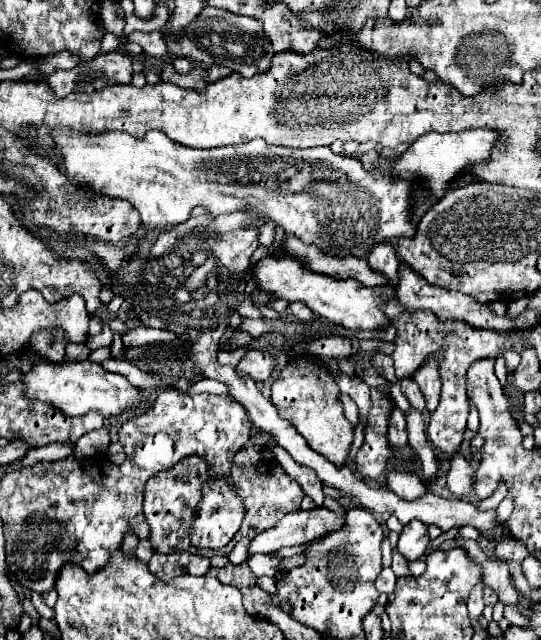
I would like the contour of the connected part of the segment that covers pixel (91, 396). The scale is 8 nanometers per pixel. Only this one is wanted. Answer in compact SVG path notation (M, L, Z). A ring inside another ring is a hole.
M38 359L28 373L20 375L20 383L24 385L28 399L38 399L48 405L54 405L68 417L84 415L90 409L100 411L106 419L120 415L126 409L138 407L142 403L142 395L136 387L132 387L122 375L106 371L102 365L92 363L90 359L66 361L64 365L54 365Z

